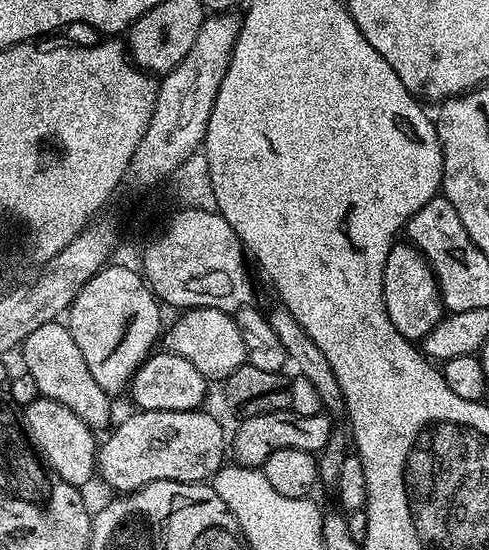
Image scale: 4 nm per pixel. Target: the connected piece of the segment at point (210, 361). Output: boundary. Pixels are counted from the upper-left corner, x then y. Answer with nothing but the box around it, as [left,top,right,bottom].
[169,307,247,381]

